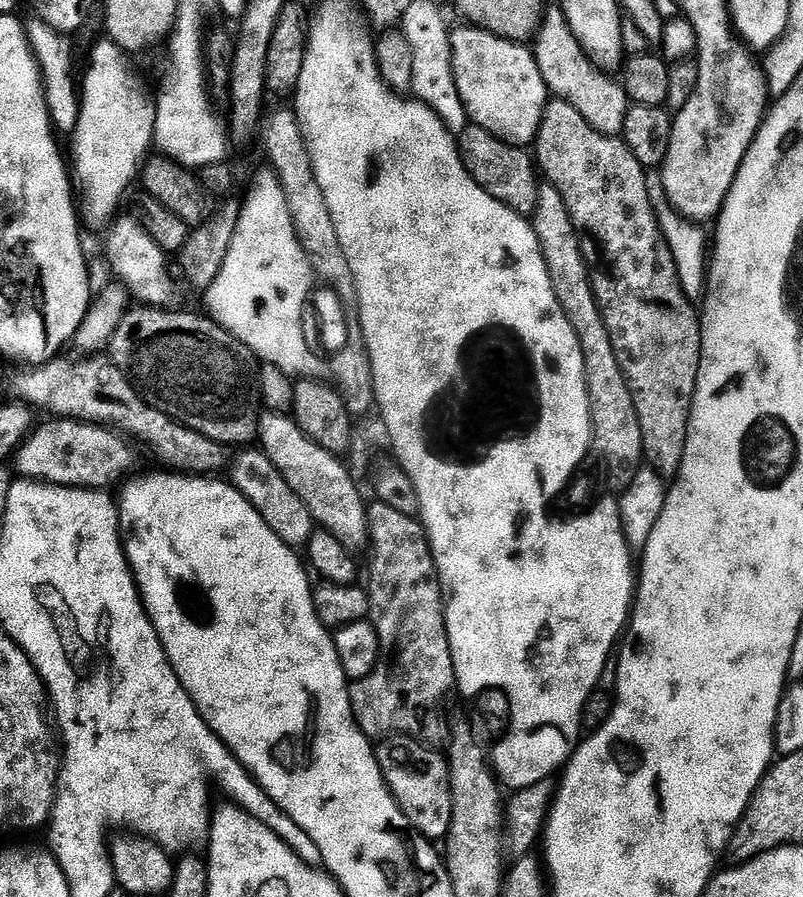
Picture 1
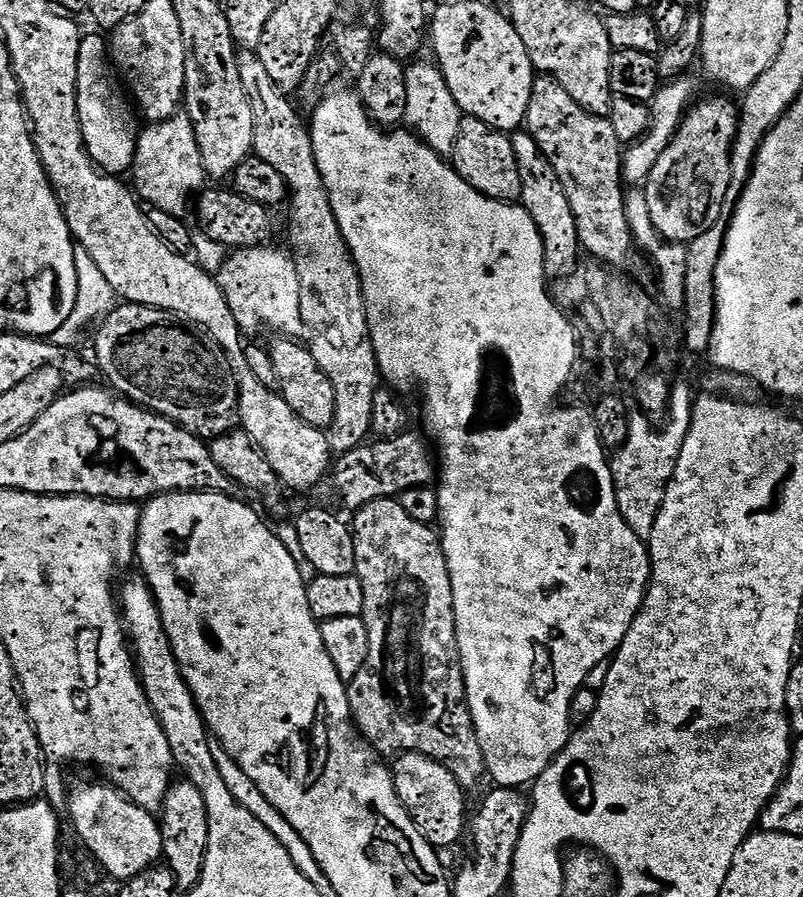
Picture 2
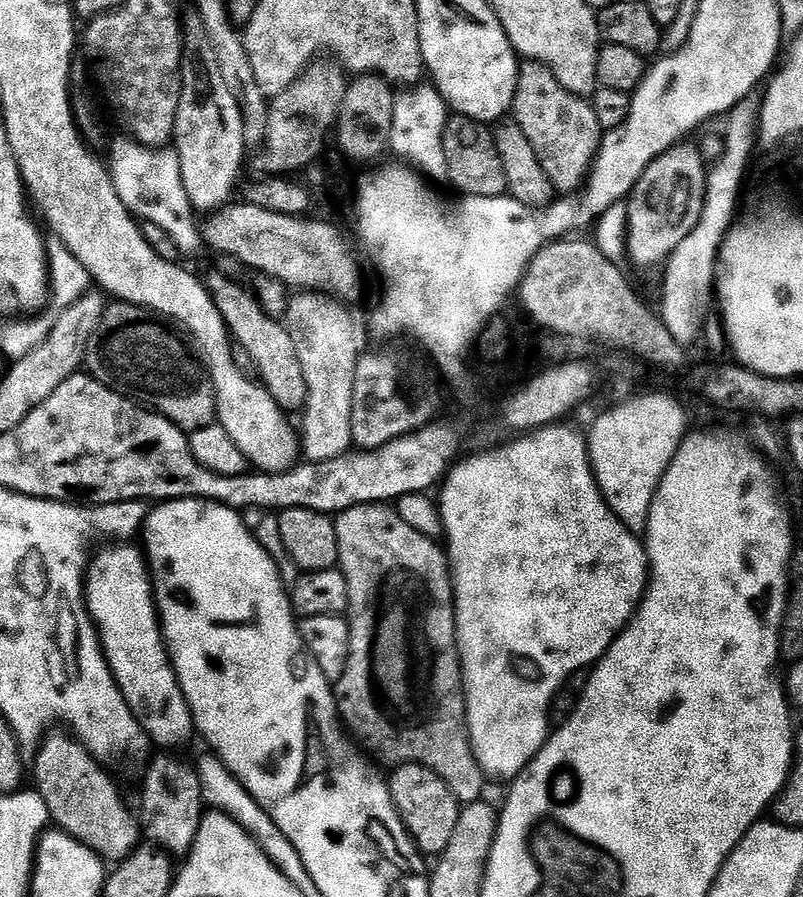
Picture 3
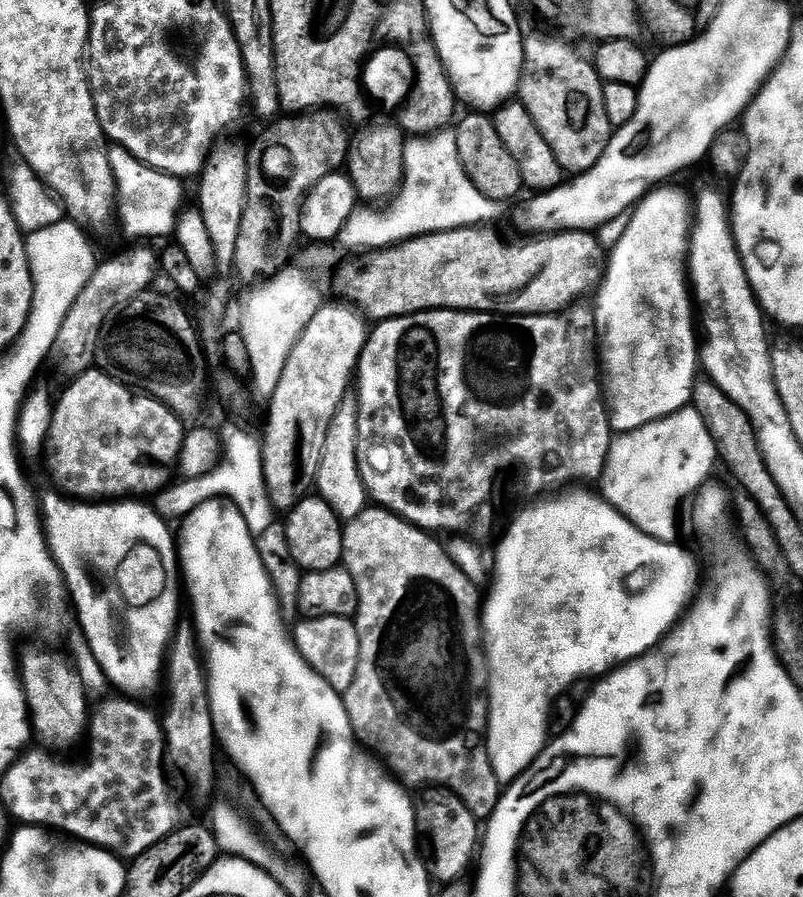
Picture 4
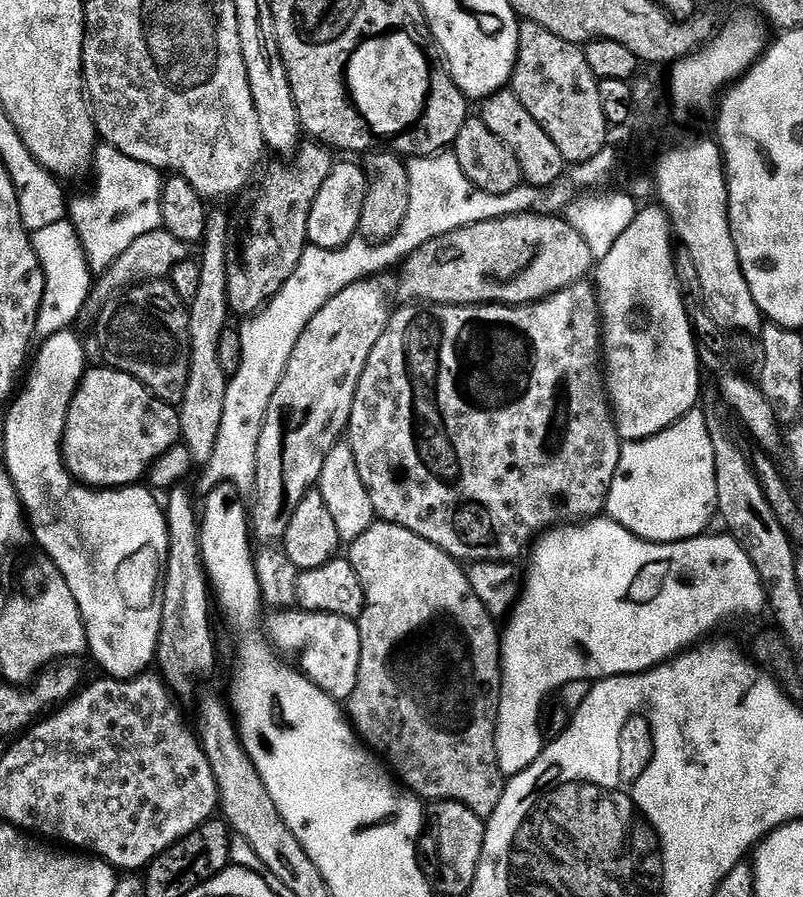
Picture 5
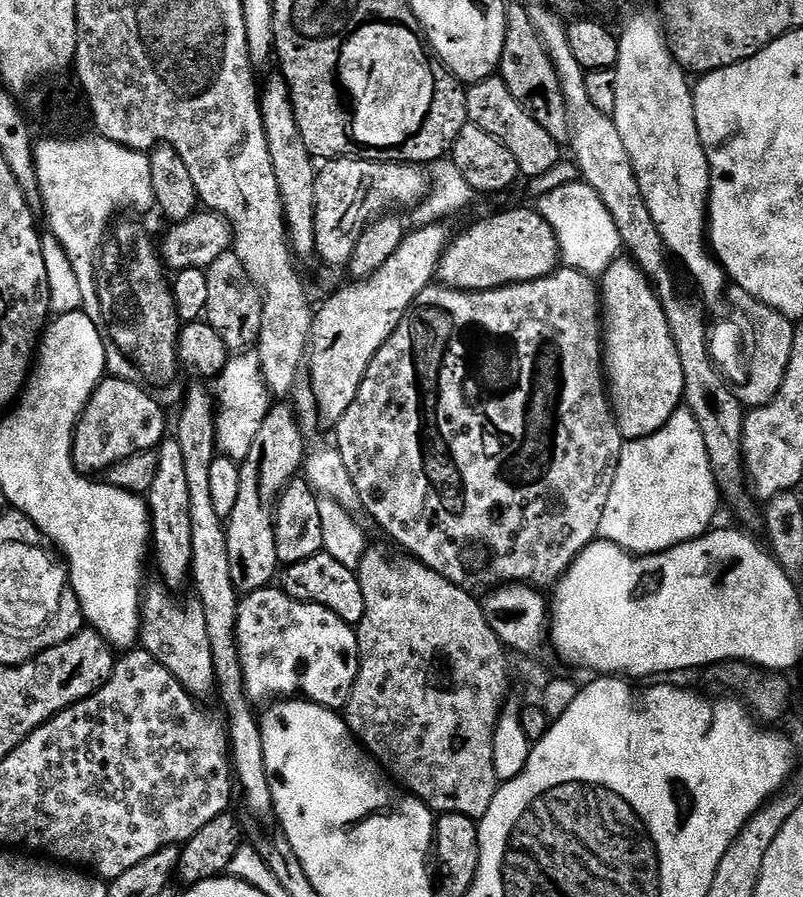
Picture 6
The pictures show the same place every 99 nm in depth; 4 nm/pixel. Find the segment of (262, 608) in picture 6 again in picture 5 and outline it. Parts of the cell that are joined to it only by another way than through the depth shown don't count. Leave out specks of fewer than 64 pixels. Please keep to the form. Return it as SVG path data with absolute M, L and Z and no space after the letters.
M272 610L267 613L262 628L273 649L281 657L295 662L299 671L313 680L331 700L347 702L354 694L360 661L360 626L356 620L321 612Z

